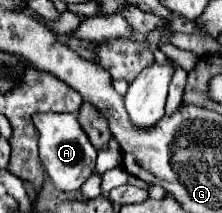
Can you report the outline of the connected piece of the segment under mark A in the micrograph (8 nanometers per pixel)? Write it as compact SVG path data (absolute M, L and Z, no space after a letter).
M37 113L33 115L33 123L39 131L39 157L43 169L51 177L57 191L71 193L77 191L93 173L97 151L89 143L85 131L81 129L77 115L73 113Z

